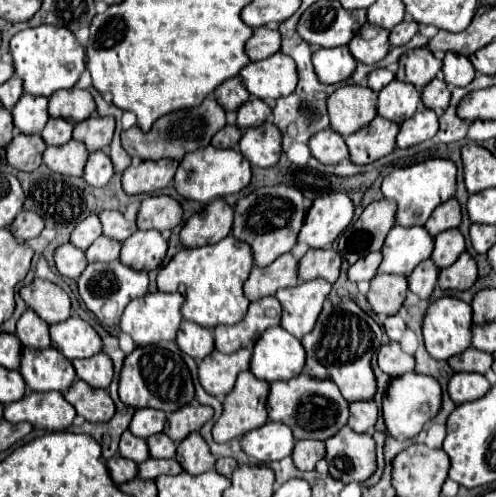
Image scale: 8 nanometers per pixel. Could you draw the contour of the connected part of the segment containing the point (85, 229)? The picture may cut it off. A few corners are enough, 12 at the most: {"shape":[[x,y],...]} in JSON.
{"shape":[[88,215],[70,237],[82,251],[102,235],[96,215]]}

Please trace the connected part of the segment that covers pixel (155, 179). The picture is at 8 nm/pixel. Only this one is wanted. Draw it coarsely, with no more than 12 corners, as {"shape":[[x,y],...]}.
{"shape":[[140,161],[122,173],[128,195],[162,191],[178,161]]}

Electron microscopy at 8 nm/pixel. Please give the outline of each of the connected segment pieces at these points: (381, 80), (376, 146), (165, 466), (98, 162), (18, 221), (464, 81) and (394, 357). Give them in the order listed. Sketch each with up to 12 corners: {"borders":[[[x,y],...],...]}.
{"borders":[[[374,69],[368,75],[368,87],[378,93],[396,75],[388,69]],[[376,117],[346,137],[350,161],[366,165],[396,147],[396,123]],[[146,459],[138,465],[140,479],[178,475],[176,459]],[[90,153],[84,181],[90,187],[104,187],[114,169],[108,155]],[[20,211],[10,225],[18,241],[38,237],[40,215]],[[448,51],[442,75],[450,87],[468,85],[476,69],[470,59]],[[386,343],[378,367],[390,377],[414,371],[414,357],[400,343]]]}

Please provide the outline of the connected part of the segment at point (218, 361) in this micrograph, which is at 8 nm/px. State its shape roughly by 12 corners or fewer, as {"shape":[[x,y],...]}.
{"shape":[[212,351],[198,363],[198,381],[226,397],[238,373],[250,367],[250,351]]}

